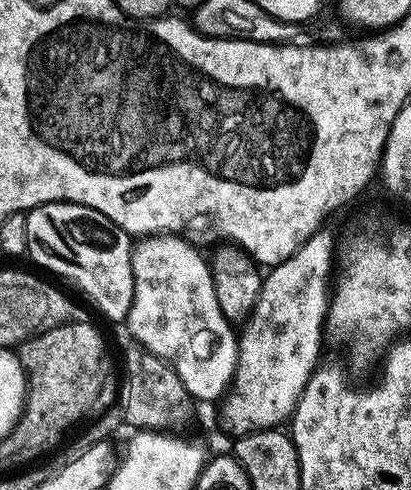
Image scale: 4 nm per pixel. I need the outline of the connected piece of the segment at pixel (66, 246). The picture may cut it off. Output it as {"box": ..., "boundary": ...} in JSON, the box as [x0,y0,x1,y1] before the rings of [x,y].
{"box":[26,201,133,322],"boundary":[[[48,201],[29,210],[26,213],[26,222],[28,223],[26,253],[39,265],[39,267],[37,266],[39,270],[47,269],[47,271],[42,271],[47,274],[55,273],[58,277],[67,277],[76,288],[83,289],[94,300],[95,307],[108,320],[123,322],[129,309],[129,295],[133,292],[133,277],[130,274],[130,245],[129,243],[127,245],[122,239],[106,241],[103,245],[97,245],[96,242],[90,241],[89,233],[81,231],[84,216],[86,216],[86,210],[83,206],[74,205],[71,201]]]}

